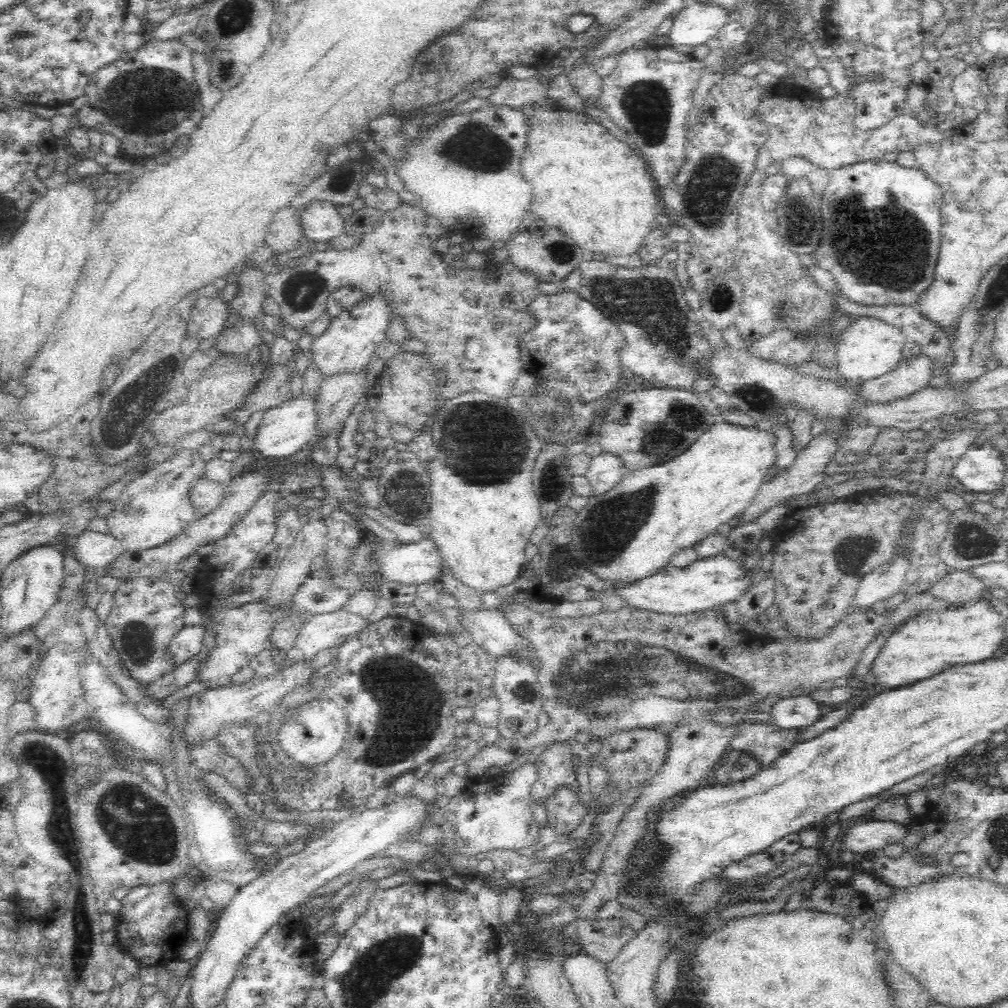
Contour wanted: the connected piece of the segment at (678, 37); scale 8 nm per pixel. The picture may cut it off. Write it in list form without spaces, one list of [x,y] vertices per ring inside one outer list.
[[[694,2],[677,12],[664,28],[668,42],[672,47],[683,49],[688,46],[704,50],[716,41],[718,31],[728,23],[728,13],[718,5],[705,5]]]

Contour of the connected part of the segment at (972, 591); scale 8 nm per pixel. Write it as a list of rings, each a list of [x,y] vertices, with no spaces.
[[[951,570],[942,581],[934,584],[928,593],[940,599],[942,603],[948,602],[960,606],[962,603],[978,600],[987,592],[985,584],[972,576],[971,572]]]

